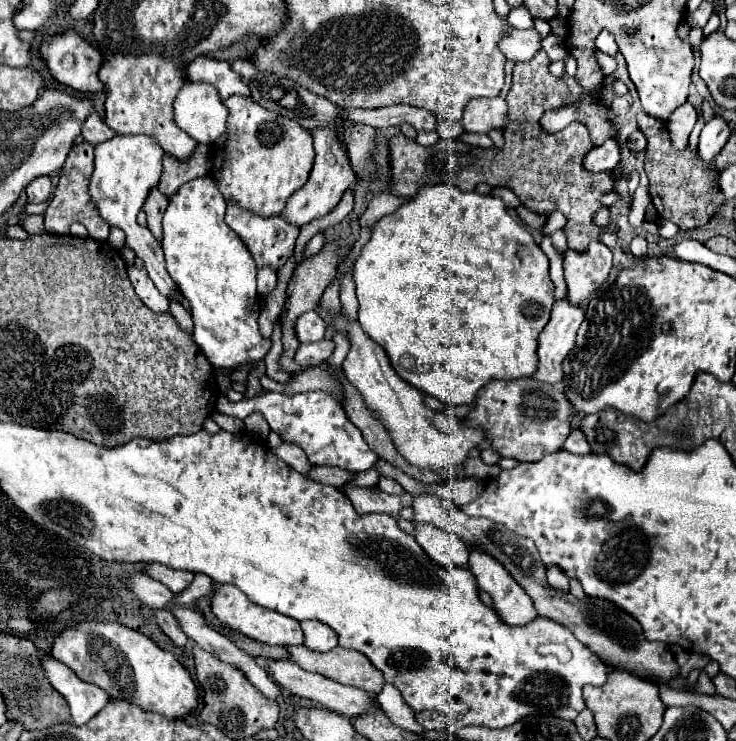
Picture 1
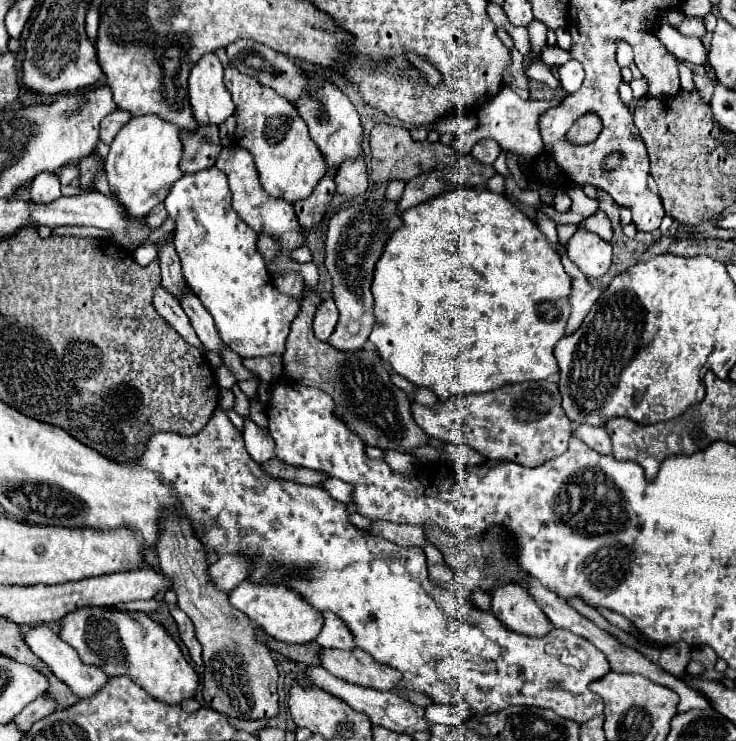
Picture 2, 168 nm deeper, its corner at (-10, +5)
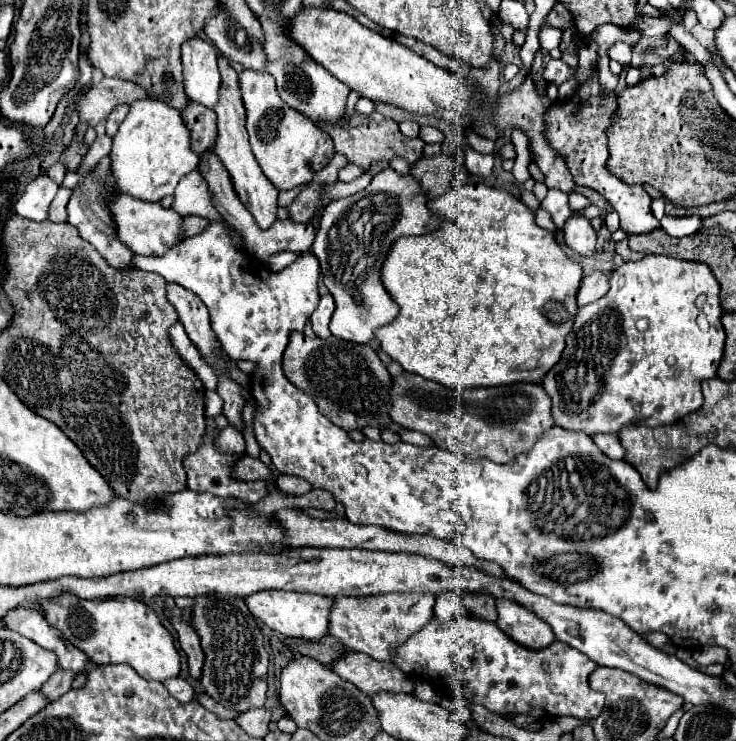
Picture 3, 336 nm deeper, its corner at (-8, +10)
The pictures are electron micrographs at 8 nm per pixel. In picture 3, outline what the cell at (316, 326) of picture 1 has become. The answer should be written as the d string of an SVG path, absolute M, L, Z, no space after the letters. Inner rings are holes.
M331 294L321 296L317 310L311 314L311 326L313 326L313 332L319 338L329 338L331 336L331 332L329 332L329 320L333 316L333 310L335 310L333 296Z

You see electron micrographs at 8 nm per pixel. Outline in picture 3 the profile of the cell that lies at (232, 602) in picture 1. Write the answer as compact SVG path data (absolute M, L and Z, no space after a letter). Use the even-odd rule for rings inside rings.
M265 590L257 592L251 598L245 598L251 614L267 624L271 630L281 632L291 638L305 640L321 640L329 632L329 610L333 606L331 598L319 594L301 594L301 592L285 592L285 590Z

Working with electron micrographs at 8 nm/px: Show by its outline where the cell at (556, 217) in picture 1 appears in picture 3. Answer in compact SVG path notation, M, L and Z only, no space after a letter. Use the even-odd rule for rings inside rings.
M571 192L569 194L569 208L573 210L573 212L579 212L579 210L583 210L583 208L587 208L591 202L585 198L585 196L581 196L581 194L577 194L577 192Z

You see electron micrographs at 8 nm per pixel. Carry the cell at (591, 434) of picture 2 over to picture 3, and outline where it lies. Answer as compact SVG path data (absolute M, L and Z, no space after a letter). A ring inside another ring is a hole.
M595 434L593 442L599 446L603 454L607 454L613 460L623 460L625 458L625 448L621 446L617 434Z

